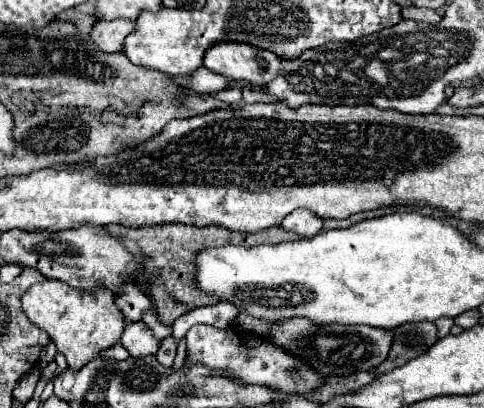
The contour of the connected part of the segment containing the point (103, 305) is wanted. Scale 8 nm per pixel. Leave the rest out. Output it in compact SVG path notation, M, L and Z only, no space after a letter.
M45 278L43 282L33 284L21 296L21 304L27 318L39 328L43 328L55 342L57 350L65 354L71 370L85 366L89 360L97 356L99 350L117 344L125 328L123 314L113 304L113 294L101 286L93 288L93 292L81 292L65 282Z

